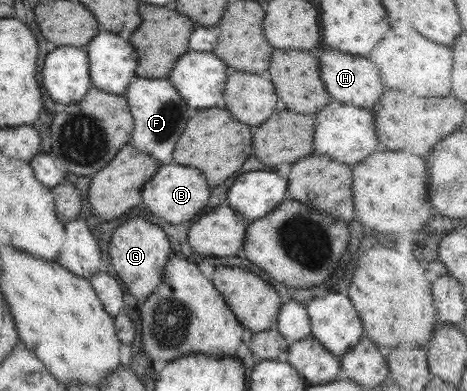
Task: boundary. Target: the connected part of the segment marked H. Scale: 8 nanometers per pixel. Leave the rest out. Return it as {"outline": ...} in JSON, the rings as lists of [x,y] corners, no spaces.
{"outline":[[[327,52],[319,56],[319,74],[321,82],[327,90],[327,94],[343,104],[353,104],[359,108],[371,108],[377,98],[381,96],[381,82],[377,76],[377,68],[373,62],[359,58],[359,56],[347,56],[341,52]]]}

